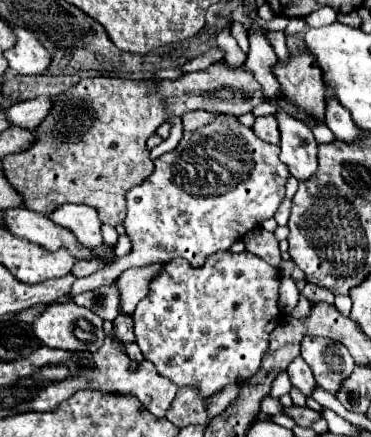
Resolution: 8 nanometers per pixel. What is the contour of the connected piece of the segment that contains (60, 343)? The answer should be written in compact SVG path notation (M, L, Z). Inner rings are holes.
M75 302L51 304L47 310L33 322L35 336L49 348L71 350L71 352L95 352L103 346L103 320L91 310L77 306ZM79 320L87 320L93 326L93 338L81 342L75 336Z

